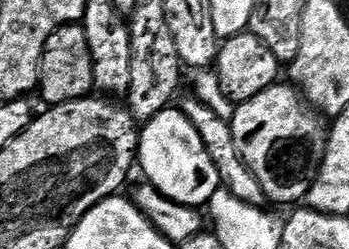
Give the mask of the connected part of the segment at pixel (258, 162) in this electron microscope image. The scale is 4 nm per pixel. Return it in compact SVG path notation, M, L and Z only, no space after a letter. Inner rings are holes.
M289 83L267 87L250 101L240 102L234 108L231 122L233 142L251 175L259 179L259 187L263 187L270 202L296 206L308 198L309 188L321 169L321 160L325 158L327 125L324 123Z

